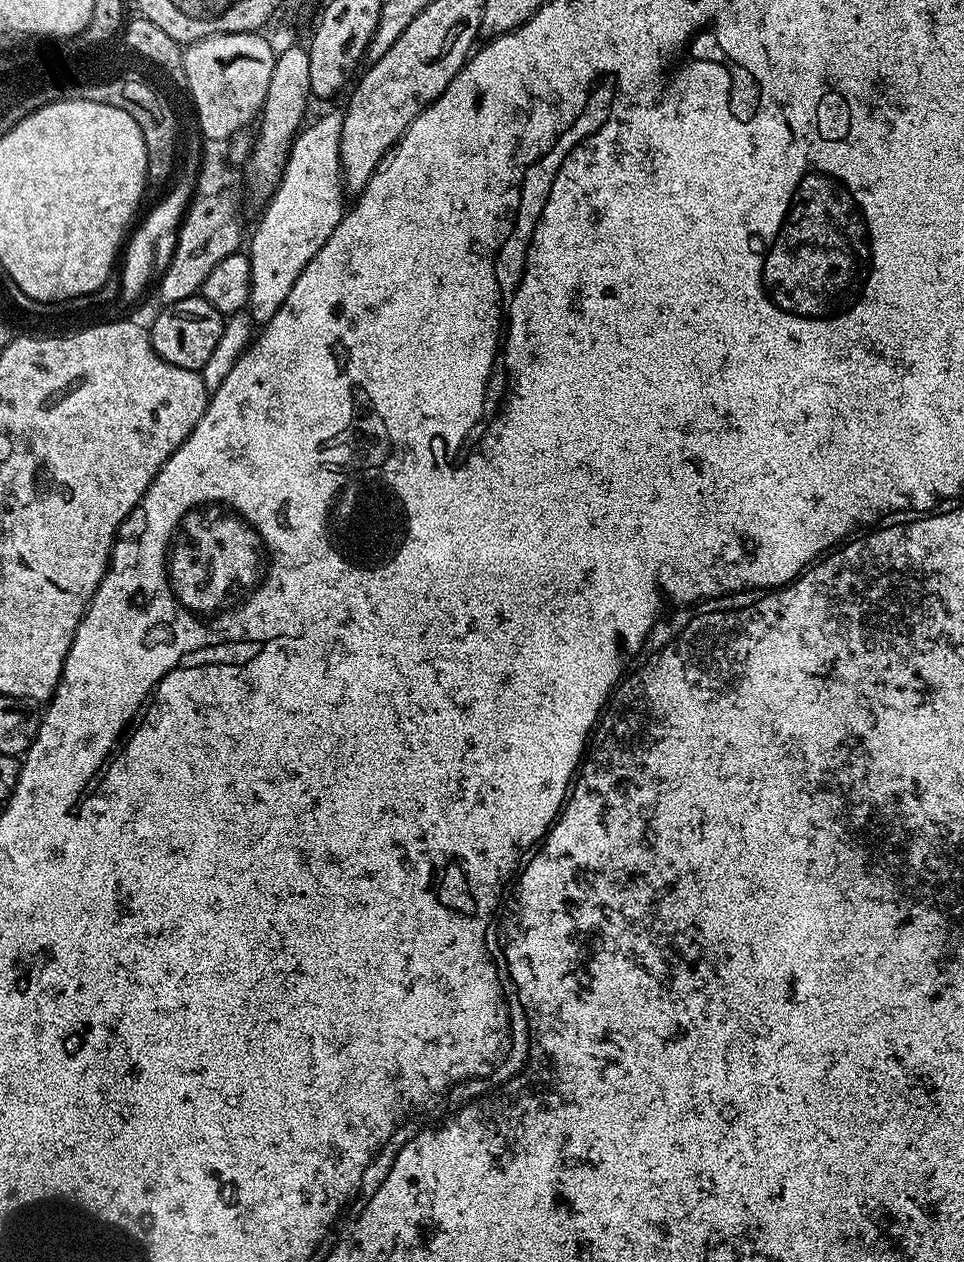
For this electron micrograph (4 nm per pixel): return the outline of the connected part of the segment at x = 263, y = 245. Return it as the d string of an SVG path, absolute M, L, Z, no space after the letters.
M343 111L328 112L320 116L312 125L301 127L295 140L292 141L292 149L288 155L288 161L284 167L284 173L276 191L263 205L264 213L256 224L256 229L251 229L250 239L246 244L246 255L250 262L250 298L248 299L247 313L252 317L253 325L263 326L268 323L274 314L286 302L286 294L290 294L290 286L298 282L298 274L306 270L310 258L326 246L326 238L334 234L338 222L344 217L346 204L340 201L342 193L342 173L340 170L340 127L344 121Z

